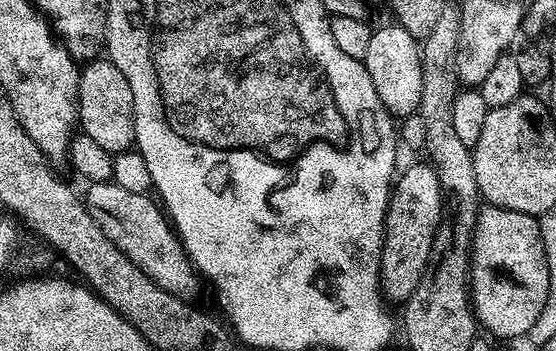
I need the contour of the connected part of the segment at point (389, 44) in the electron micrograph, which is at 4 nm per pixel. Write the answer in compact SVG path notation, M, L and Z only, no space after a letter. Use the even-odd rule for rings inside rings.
M397 25L377 28L372 42L368 45L364 62L368 77L372 77L372 85L376 85L376 97L380 97L384 109L389 111L391 116L405 117L417 112L424 77L420 43L412 37L412 33Z

